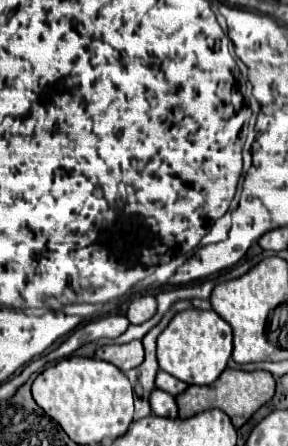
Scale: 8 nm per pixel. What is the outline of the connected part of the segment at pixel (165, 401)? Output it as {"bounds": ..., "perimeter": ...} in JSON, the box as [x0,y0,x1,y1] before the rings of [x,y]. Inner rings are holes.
{"bounds":[150,389,178,419],"perimeter":[[[154,389],[150,393],[150,407],[152,407],[152,413],[154,415],[170,417],[170,419],[176,419],[178,417],[178,407],[176,407],[174,397],[168,395],[168,393],[164,393],[164,391]]]}

